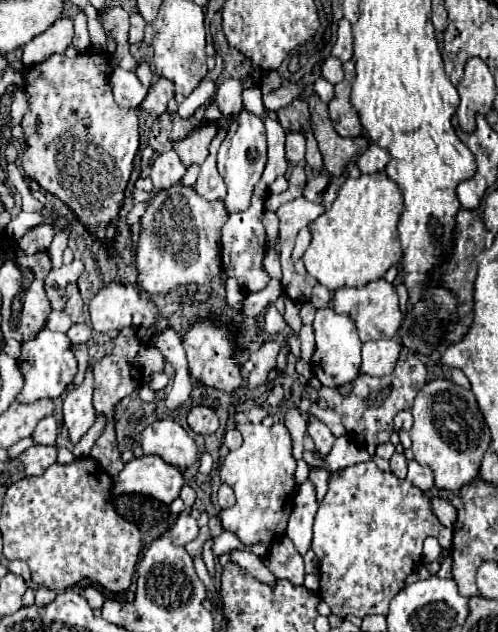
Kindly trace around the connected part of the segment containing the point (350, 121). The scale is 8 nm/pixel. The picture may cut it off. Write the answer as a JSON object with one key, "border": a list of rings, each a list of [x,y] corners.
{"border":[[[354,61],[344,63],[344,75],[346,75],[346,79],[342,79],[340,83],[336,83],[336,95],[328,103],[328,107],[330,107],[330,119],[334,123],[334,131],[340,137],[358,137],[360,131],[362,131],[362,125],[360,125],[360,119],[356,117],[356,111],[352,109],[352,103],[350,103],[350,87],[352,87],[352,75],[354,75]]]}

